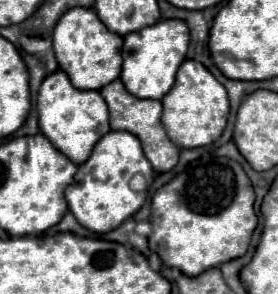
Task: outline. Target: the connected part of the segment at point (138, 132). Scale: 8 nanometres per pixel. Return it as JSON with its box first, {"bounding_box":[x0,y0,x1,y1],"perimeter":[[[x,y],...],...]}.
{"bounding_box":[100,80,180,174],"perimeter":[[[114,80],[112,84],[104,86],[100,90],[100,94],[102,94],[102,98],[108,104],[110,128],[112,130],[126,130],[126,132],[132,132],[134,136],[138,136],[140,142],[142,142],[144,154],[148,156],[152,168],[158,174],[160,172],[168,172],[168,170],[172,170],[178,164],[180,148],[168,140],[168,136],[164,132],[164,126],[160,122],[162,102],[158,102],[158,100],[140,100],[140,98],[128,94],[120,80]]]}

